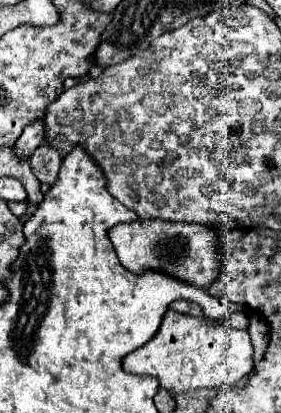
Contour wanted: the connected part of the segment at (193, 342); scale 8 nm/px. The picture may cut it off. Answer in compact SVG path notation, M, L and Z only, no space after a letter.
M168 310L156 336L130 352L122 366L130 374L148 374L158 378L172 396L194 388L220 388L222 384L236 384L252 372L254 348L248 330L238 330L228 324L212 326L204 318Z

